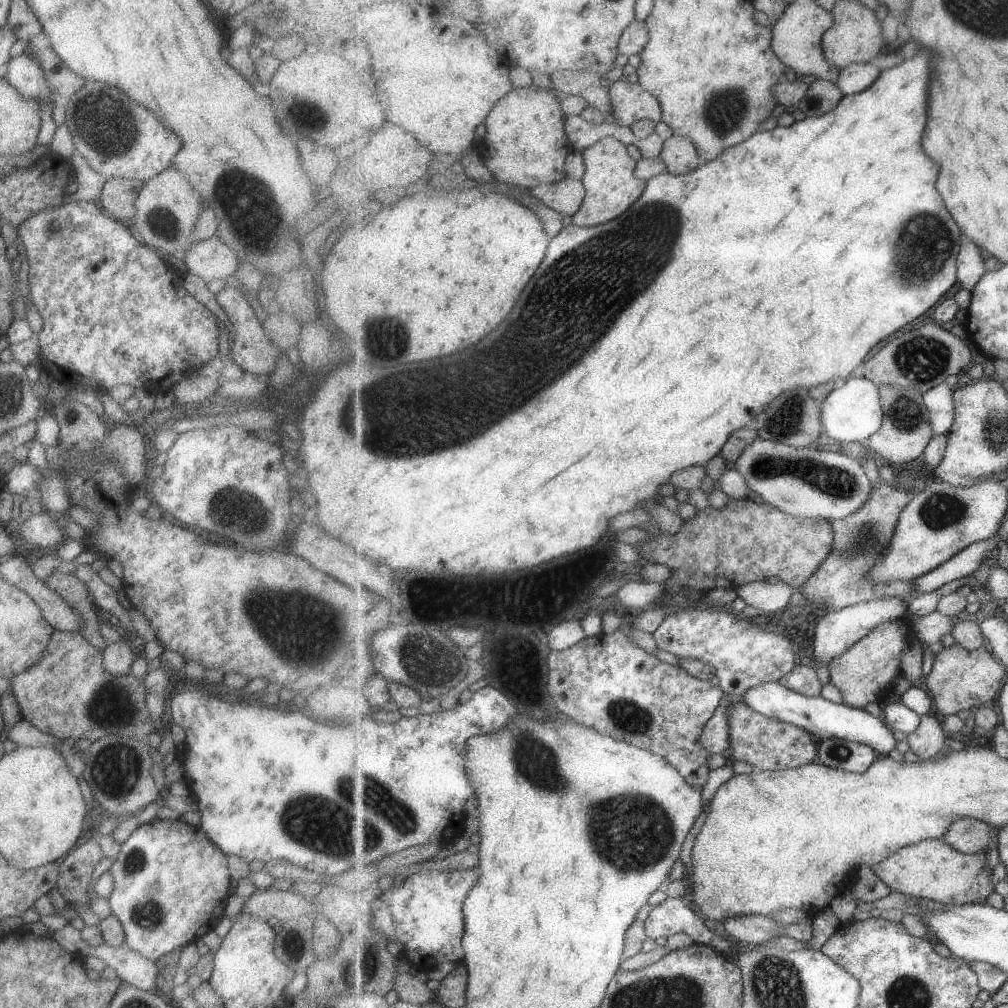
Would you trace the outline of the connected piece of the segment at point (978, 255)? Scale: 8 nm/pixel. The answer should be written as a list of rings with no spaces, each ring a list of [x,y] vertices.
[[[972,240],[964,244],[959,259],[959,282],[964,288],[973,291],[988,272],[982,248]]]

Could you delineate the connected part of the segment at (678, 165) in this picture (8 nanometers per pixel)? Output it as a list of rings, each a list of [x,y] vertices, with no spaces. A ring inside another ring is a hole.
[[[674,134],[665,141],[661,157],[668,163],[673,175],[685,175],[698,170],[705,163],[697,144],[690,137]]]

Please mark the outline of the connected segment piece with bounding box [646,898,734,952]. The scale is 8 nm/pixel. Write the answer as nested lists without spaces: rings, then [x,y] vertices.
[[[667,898],[654,906],[646,920],[646,930],[650,939],[667,938],[681,932],[690,933],[696,942],[704,943],[717,952],[732,950],[732,942],[708,928],[705,918],[685,898]]]

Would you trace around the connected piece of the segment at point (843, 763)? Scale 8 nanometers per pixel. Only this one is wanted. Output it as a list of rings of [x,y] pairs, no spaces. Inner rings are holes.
[[[830,739],[820,743],[818,762],[837,769],[865,773],[879,757],[873,746],[848,739]]]

